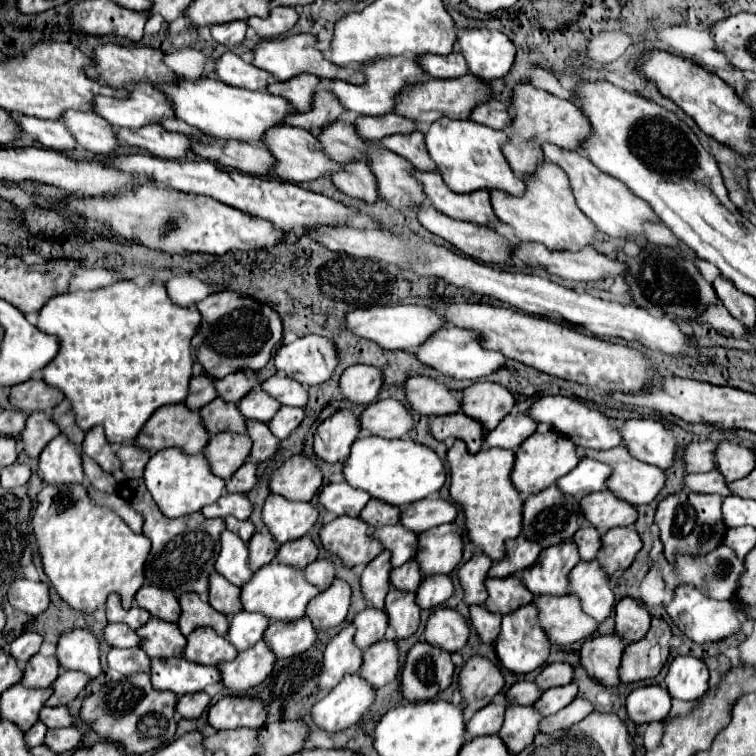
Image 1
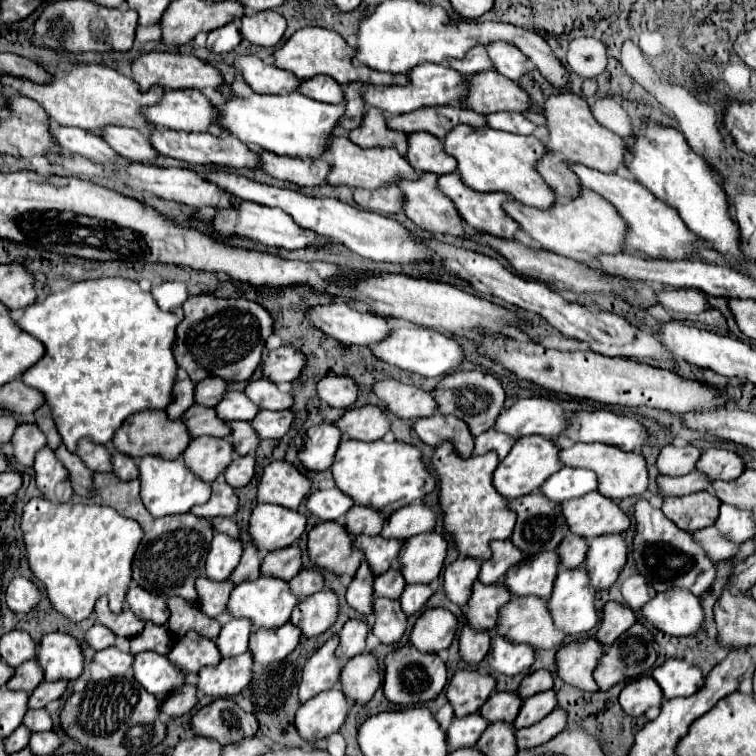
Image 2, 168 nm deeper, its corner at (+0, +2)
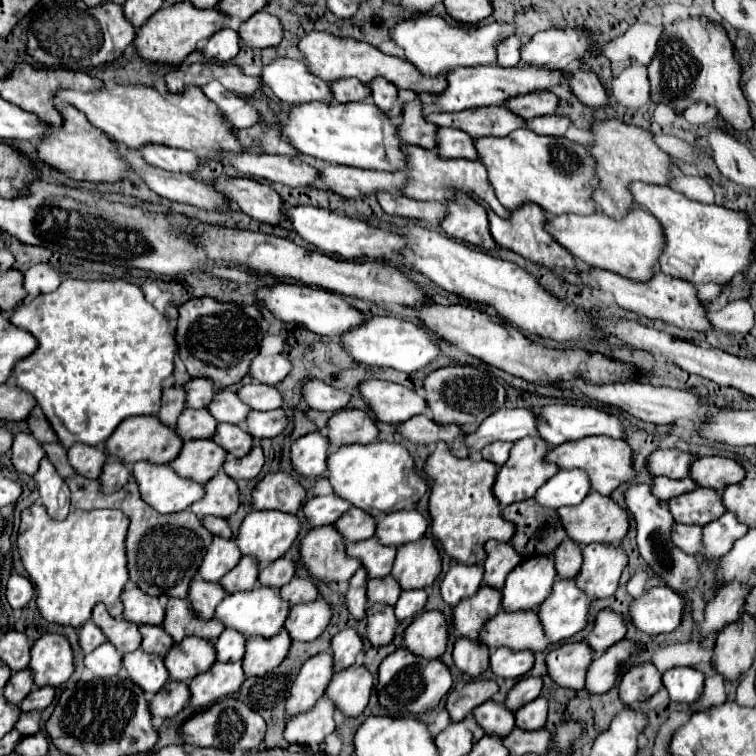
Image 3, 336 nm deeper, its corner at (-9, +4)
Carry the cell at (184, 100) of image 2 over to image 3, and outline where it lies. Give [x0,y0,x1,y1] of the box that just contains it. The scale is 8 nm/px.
[204,80,260,128]

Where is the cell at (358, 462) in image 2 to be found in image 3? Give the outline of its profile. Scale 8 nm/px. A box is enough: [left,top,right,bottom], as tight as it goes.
[328,442,426,518]

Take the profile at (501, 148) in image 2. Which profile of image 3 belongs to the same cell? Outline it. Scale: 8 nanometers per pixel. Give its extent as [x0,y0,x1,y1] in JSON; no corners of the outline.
[476,128,598,216]

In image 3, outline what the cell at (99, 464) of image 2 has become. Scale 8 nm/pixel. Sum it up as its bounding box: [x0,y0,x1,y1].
[68,444,106,480]

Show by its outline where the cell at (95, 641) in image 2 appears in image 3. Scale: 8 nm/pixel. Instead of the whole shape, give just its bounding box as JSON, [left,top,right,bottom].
[78,622,106,652]

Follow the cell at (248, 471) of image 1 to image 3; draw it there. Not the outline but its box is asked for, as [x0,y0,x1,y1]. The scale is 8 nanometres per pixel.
[222,444,264,480]

